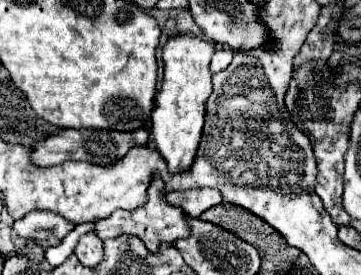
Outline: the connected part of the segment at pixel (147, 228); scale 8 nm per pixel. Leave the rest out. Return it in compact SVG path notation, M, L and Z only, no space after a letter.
M154 175L154 179L150 181L150 187L148 187L148 201L142 205L142 207L136 207L132 211L116 211L114 215L102 219L102 221L96 221L96 233L102 237L102 239L108 239L108 237L118 237L118 235L138 235L142 237L142 241L146 243L146 247L150 251L156 251L160 243L172 243L176 241L178 237L188 237L188 225L184 221L184 211L180 207L174 207L166 201L166 193L164 193L164 181L160 175Z

